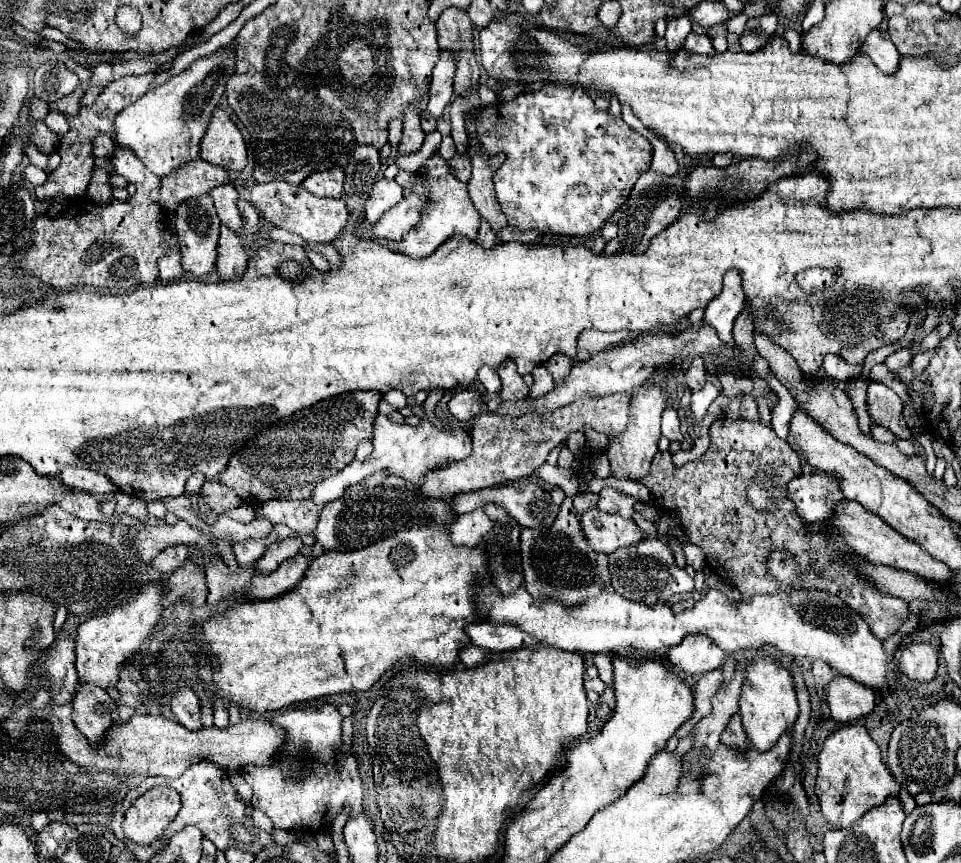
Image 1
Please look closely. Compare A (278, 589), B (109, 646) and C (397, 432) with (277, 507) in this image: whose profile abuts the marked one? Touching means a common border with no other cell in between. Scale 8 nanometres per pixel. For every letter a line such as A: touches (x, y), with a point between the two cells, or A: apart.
A: apart
B: apart
C: touches (315, 502)

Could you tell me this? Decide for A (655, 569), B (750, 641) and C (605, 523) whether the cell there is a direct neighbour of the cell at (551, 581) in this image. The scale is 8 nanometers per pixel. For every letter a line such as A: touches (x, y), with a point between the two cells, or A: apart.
A: touches (609, 568)
B: touches (558, 602)
C: touches (589, 540)

